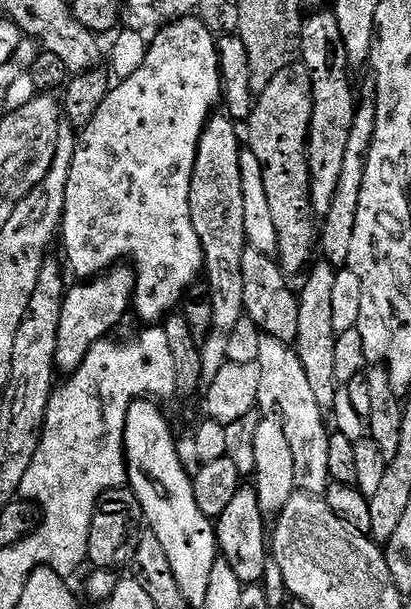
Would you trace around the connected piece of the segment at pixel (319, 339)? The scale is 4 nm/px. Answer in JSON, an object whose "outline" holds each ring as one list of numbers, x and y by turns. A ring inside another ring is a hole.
{"outline":[[327,261,313,262,307,272,309,275,304,288,299,288,298,291,300,309,298,311,298,337,294,344,296,355,302,361,302,369,306,369,310,389,313,390,318,405,325,409,331,409,335,405,336,390,338,390,334,373,335,343,338,336,334,329,333,308,336,273,337,268]]}

